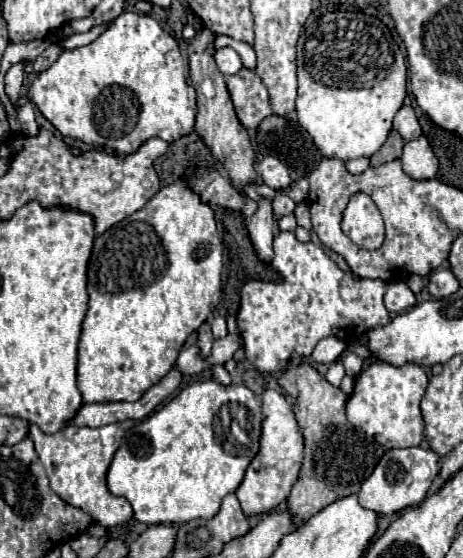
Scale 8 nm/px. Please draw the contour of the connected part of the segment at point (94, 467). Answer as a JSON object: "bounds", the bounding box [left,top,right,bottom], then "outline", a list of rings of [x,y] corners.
{"bounds":[28,421,132,527],"outline":[[[132,421],[112,423],[104,427],[64,427],[58,433],[46,435],[36,425],[28,425],[28,439],[34,441],[36,453],[46,469],[52,491],[64,499],[68,505],[74,505],[88,515],[92,515],[104,527],[126,525],[132,519],[132,507],[124,497],[116,497],[106,487],[106,471],[112,461],[116,447],[124,439],[126,431],[132,427]]]}

